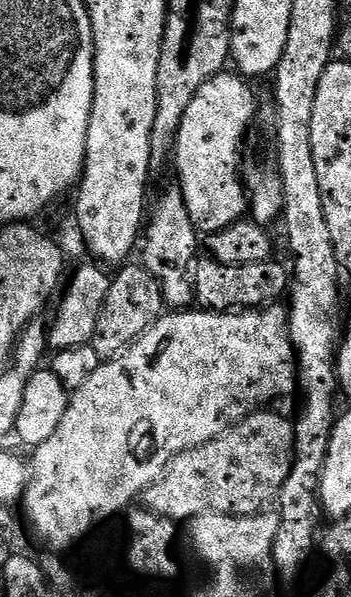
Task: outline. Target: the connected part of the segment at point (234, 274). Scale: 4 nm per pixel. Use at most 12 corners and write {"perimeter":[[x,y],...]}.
{"perimeter":[[204,257],[192,280],[209,311],[271,307],[290,291],[275,258],[222,265]]}

